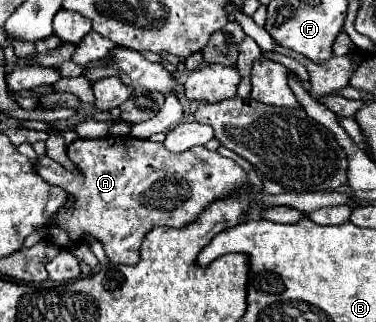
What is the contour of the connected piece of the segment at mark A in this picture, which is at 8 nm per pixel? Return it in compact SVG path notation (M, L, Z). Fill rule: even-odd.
M106 136L98 140L86 140L78 138L68 146L68 158L78 166L82 176L74 176L68 170L64 170L58 162L54 162L48 156L38 158L38 174L54 184L64 188L68 194L76 196L76 204L70 210L60 210L48 226L42 230L46 232L48 240L56 244L58 248L70 250L74 244L78 244L78 238L82 234L92 234L96 240L102 242L106 254L110 256L112 264L136 264L140 260L140 244L146 236L146 232L154 226L174 226L182 228L190 220L196 220L198 214L214 200L226 198L226 196L240 196L250 194L254 198L250 182L246 172L230 158L224 158L218 152L210 152L204 146L194 146L186 152L174 154L166 150L162 142L152 140L140 140L134 136Z

